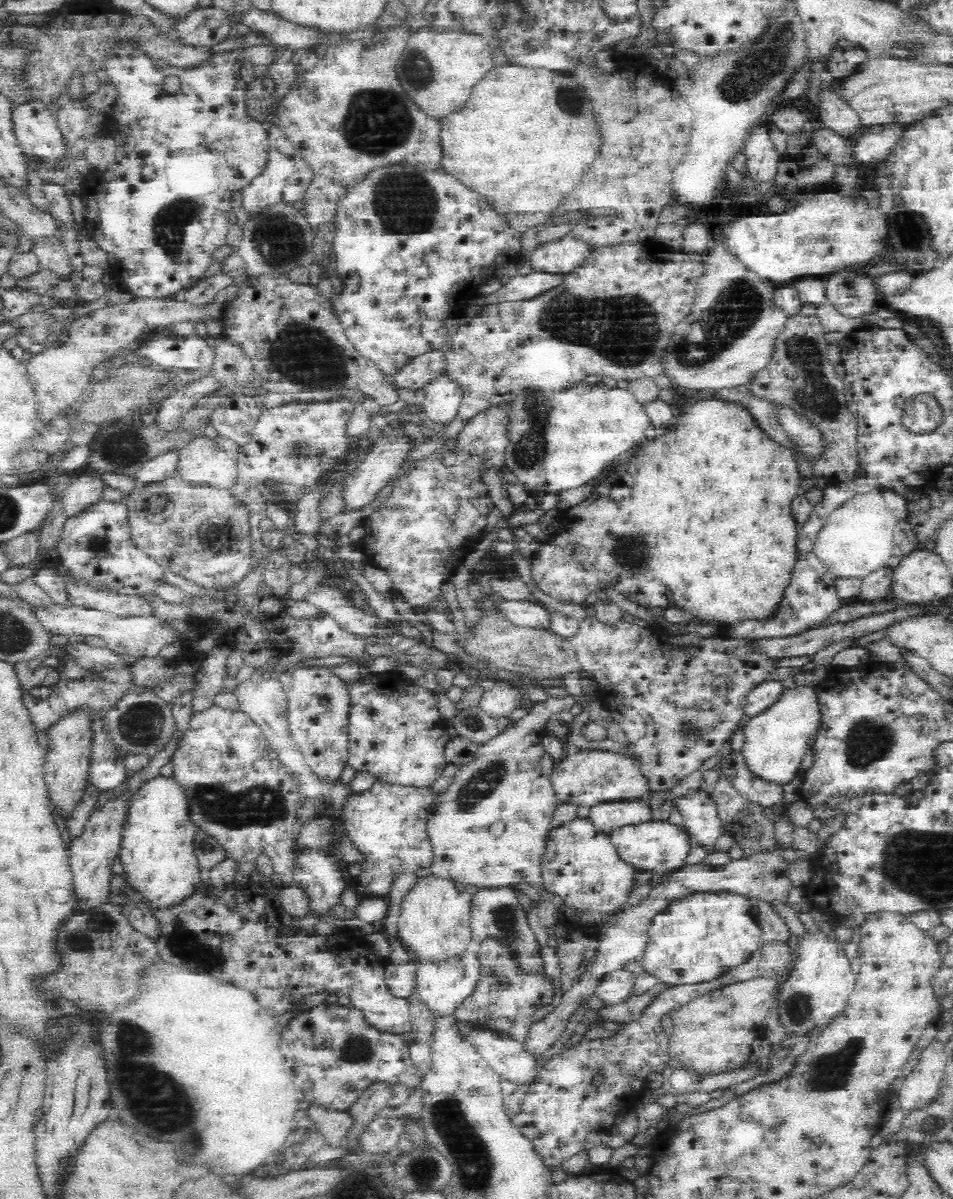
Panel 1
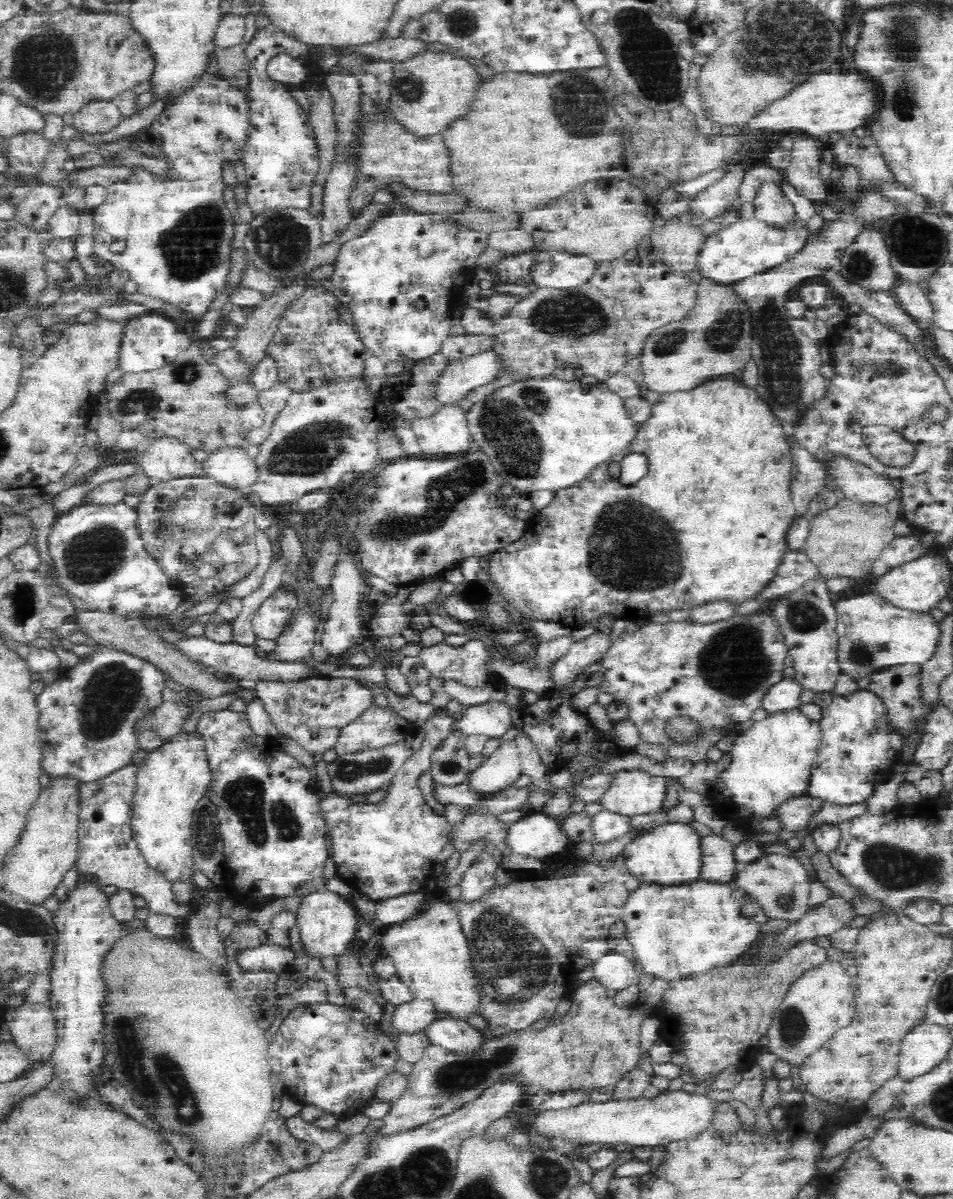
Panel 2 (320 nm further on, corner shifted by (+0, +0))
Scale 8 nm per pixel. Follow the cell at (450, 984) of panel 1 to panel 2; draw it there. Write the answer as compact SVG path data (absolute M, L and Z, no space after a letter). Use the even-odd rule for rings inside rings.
M413 997L410 1002L395 1007L392 1026L398 1032L419 1033L438 1020L438 1007L427 998Z

